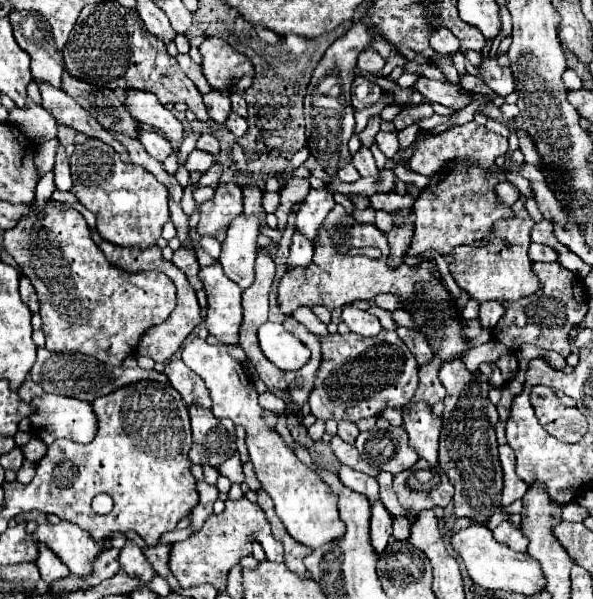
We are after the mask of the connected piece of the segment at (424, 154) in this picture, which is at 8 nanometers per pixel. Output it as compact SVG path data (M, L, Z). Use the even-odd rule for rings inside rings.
M469 122L463 126L453 126L441 134L421 134L419 132L415 138L413 156L409 158L409 168L423 176L433 176L443 166L447 166L449 162L457 162L457 160L463 160L465 164L477 164L481 168L491 168L495 158L505 152L507 152L507 138L489 132L485 126L477 126L475 122Z

